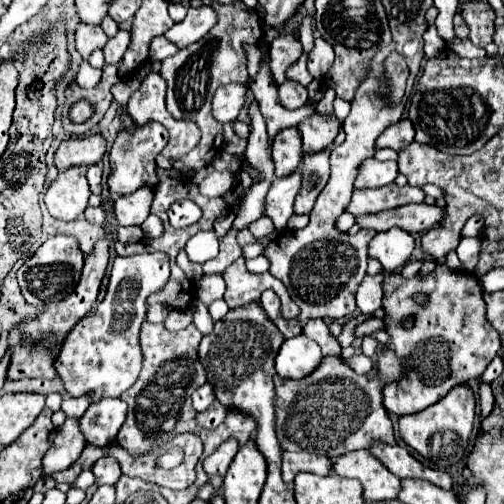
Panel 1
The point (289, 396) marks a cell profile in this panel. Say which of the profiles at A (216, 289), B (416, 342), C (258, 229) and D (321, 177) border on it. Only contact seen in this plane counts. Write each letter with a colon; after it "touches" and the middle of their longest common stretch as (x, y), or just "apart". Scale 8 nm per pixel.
A: apart
B: touches (393, 380)
C: apart
D: apart

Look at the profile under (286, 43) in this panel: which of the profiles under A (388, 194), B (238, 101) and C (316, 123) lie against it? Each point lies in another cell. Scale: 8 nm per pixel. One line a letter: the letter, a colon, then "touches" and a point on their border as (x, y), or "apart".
A: apart
B: apart
C: apart

